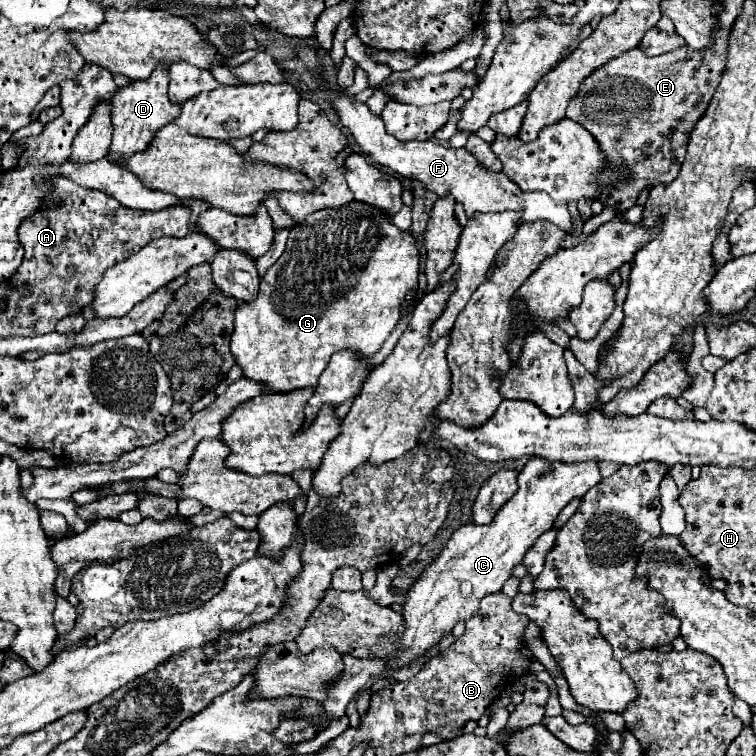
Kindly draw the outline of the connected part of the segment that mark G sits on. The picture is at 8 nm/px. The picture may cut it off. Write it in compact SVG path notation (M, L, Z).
M352 200L346 206L320 210L320 212L314 212L314 214L306 216L304 222L290 228L286 250L280 256L280 260L276 260L276 264L272 264L272 268L268 268L268 272L262 276L256 300L252 300L248 304L238 304L238 308L236 308L236 322L234 322L230 348L232 348L232 354L234 354L236 362L242 366L244 376L262 382L268 388L268 392L288 392L288 390L296 390L296 388L304 388L304 386L316 388L318 378L324 372L324 368L328 366L328 360L334 352L338 352L342 348L352 348L362 356L376 354L380 350L380 346L384 344L384 340L388 338L390 330L400 320L400 312L402 312L402 306L404 306L406 292L412 286L416 286L416 282L418 282L418 262L420 262L420 254L418 254L418 244L416 244L412 232L396 228L390 222L390 216L386 212L380 212L376 206L368 206L364 202Z

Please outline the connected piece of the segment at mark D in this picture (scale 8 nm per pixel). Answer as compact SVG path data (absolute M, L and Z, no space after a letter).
M158 64L156 72L150 74L148 80L130 80L128 86L122 86L116 90L116 96L112 98L112 124L114 124L114 136L110 144L110 162L118 162L124 158L130 158L134 152L140 152L148 146L154 132L162 128L164 124L172 122L180 114L180 104L172 104L168 100L168 66Z

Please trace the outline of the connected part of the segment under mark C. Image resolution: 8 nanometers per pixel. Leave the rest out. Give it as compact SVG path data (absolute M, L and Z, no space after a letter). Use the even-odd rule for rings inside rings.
M530 458L528 464L524 466L524 470L518 474L518 492L498 510L496 518L492 520L492 524L480 526L480 524L466 524L460 526L452 538L448 540L446 548L440 552L440 556L428 564L428 568L418 576L418 580L408 588L408 592L404 594L406 602L402 604L402 618L404 618L404 632L398 636L396 648L384 656L384 658L356 658L350 652L342 656L344 662L344 670L342 674L326 684L326 700L320 702L326 722L334 722L340 720L346 714L346 706L350 704L350 700L364 688L364 684L372 678L372 676L384 676L390 670L398 670L408 666L412 660L418 660L420 656L424 656L424 652L432 646L436 646L444 636L448 636L452 632L452 628L458 622L468 622L472 616L476 616L476 612L480 610L480 600L488 594L496 594L502 590L504 582L512 576L514 566L518 566L528 548L532 548L532 544L536 542L536 538L546 532L548 528L554 526L560 510L576 496L584 496L592 486L596 486L600 482L600 472L598 472L598 462L582 462L582 464L562 464L562 462L548 462L544 458Z

